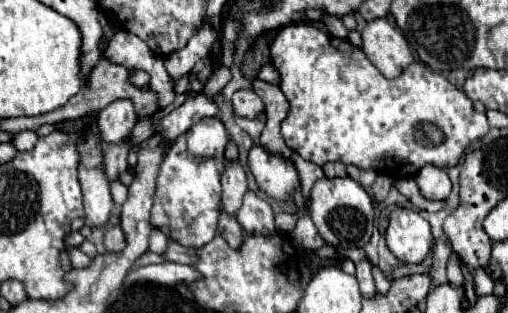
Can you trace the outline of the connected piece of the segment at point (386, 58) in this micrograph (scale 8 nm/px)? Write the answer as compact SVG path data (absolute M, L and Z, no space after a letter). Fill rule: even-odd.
M387 17L367 23L361 37L367 59L387 79L399 77L415 61L401 30L391 24Z

